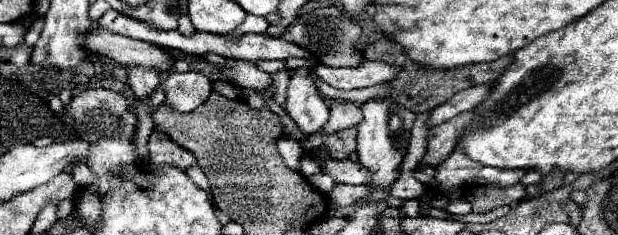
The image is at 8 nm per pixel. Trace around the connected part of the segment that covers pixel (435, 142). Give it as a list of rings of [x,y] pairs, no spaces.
[[[464,112],[464,114],[458,114],[456,118],[440,124],[440,126],[434,126],[428,130],[428,146],[426,146],[426,156],[422,158],[422,166],[438,166],[442,164],[448,154],[452,154],[452,150],[456,148],[456,140],[458,136],[462,134],[462,130],[468,126],[468,122],[472,120],[472,114],[470,112]]]

